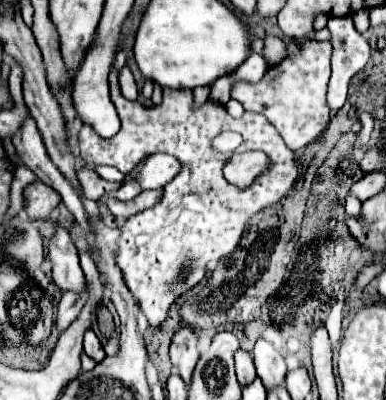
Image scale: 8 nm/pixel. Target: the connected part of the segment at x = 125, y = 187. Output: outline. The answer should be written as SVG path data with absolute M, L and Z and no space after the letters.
M123 181L121 183L121 187L117 189L117 191L113 191L111 195L115 197L115 199L119 199L119 201L129 201L129 199L133 199L135 195L139 195L141 193L141 189L137 189L137 183L135 181Z

